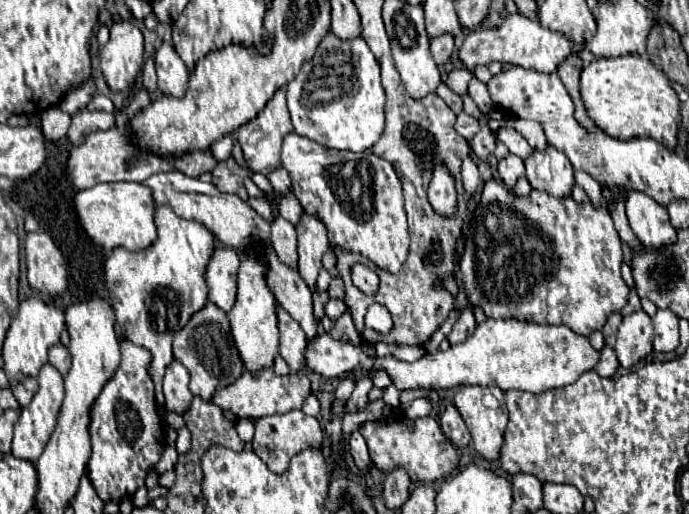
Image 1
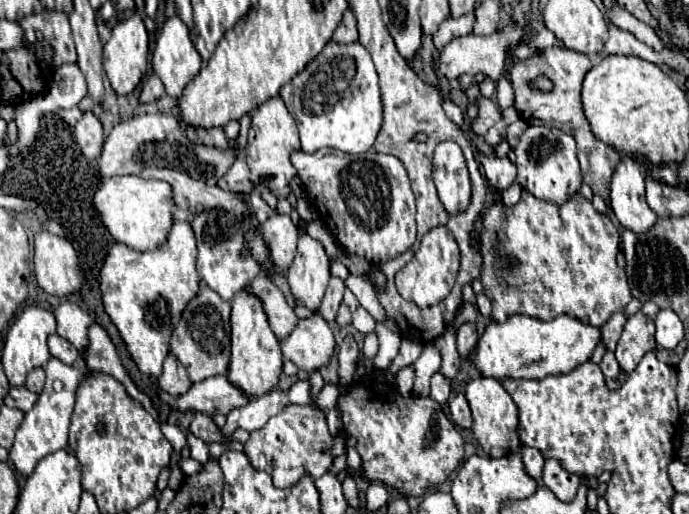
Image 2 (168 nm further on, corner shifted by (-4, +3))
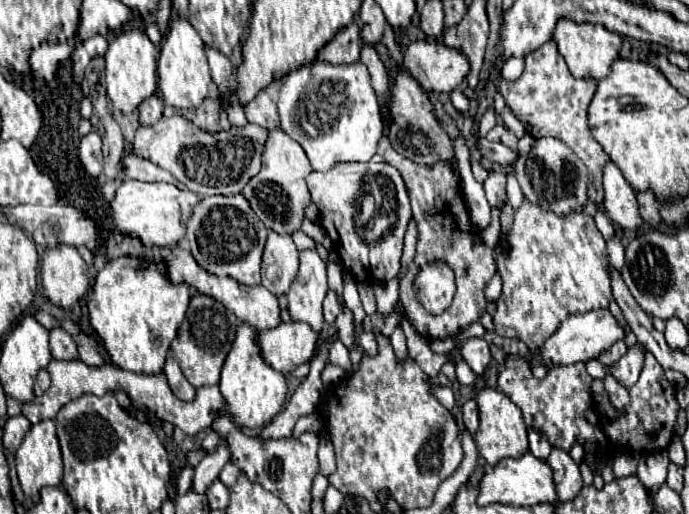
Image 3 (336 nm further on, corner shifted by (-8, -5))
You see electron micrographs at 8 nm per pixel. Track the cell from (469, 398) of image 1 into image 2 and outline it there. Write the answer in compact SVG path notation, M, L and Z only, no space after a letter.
M476 378L466 386L466 398L472 408L472 432L482 450L492 456L500 458L504 454L516 454L520 452L520 438L518 438L518 408L512 400L512 396L504 390L502 382L496 378Z

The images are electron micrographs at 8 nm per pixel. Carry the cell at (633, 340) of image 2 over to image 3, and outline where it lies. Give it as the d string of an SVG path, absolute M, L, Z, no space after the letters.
M636 342L634 346L628 348L628 352L618 362L610 366L612 374L616 374L616 380L624 382L626 388L630 388L638 380L644 366L644 354L646 354L646 348L640 342Z

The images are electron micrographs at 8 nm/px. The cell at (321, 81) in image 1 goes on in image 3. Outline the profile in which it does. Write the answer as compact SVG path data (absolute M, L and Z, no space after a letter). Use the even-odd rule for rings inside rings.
M316 60L308 66L308 80L300 88L292 86L292 74L288 74L280 88L278 112L282 128L300 142L312 168L320 172L330 170L336 162L368 162L382 136L380 106L362 62L334 66ZM292 94L296 94L296 102L292 102Z

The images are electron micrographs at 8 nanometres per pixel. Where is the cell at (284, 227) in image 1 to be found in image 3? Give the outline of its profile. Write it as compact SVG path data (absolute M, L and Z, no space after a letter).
M268 232L262 256L262 286L272 294L286 294L298 272L298 248L290 234Z

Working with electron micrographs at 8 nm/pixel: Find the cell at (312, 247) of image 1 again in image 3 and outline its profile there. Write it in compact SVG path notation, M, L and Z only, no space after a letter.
M316 250L300 252L300 270L288 290L288 312L292 320L310 324L314 330L322 330L322 302L328 292L326 264Z

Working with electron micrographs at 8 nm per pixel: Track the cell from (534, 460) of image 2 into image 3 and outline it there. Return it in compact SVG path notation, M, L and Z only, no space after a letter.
M530 430L528 432L528 440L530 440L530 452L538 458L538 460L546 460L548 454L552 452L552 446L546 442L546 438L540 432Z

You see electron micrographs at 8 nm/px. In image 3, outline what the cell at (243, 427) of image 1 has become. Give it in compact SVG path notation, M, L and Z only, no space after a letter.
M222 444L214 454L206 454L202 462L194 468L194 480L192 480L192 490L198 494L204 494L208 486L218 478L220 468L230 460L232 452L226 444Z

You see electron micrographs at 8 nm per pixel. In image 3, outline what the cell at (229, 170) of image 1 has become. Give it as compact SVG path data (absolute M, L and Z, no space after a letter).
M282 80L272 82L272 86L268 86L266 90L262 90L262 92L244 108L248 122L258 124L258 126L262 126L262 128L276 128L276 126L280 124L278 110L276 110L276 100L278 100L280 82L282 82Z

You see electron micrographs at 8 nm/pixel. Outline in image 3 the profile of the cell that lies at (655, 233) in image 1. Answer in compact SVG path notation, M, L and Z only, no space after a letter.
M612 162L604 168L604 208L608 218L622 230L634 232L644 224L636 206L636 192Z

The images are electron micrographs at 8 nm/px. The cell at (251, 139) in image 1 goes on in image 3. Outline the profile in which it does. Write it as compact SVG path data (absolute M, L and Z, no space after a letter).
M274 128L268 130L268 140L262 152L262 168L260 172L244 186L242 194L248 198L252 210L256 212L256 216L266 224L266 228L278 232L278 234L292 234L294 230L300 228L300 220L304 218L304 208L310 204L310 192L306 188L306 176L312 172L312 166L302 150L302 146L290 136L286 134L282 128Z

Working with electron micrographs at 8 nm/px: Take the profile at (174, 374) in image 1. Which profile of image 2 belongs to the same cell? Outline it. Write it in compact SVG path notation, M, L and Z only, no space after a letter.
M168 354L168 358L164 360L164 370L158 378L158 384L168 394L184 394L192 386L186 368L176 360L174 354Z

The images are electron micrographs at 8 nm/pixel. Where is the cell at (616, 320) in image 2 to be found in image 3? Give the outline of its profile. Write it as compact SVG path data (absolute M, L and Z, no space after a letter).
M618 340L612 348L608 348L604 354L600 354L598 360L600 360L604 366L612 366L624 352L626 352L626 344L624 344L624 340Z

